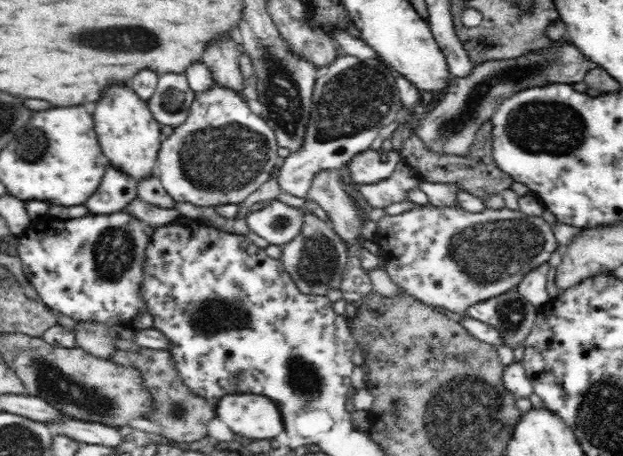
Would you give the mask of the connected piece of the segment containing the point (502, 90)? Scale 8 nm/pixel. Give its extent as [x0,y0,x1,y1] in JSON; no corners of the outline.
[412,43,594,157]

